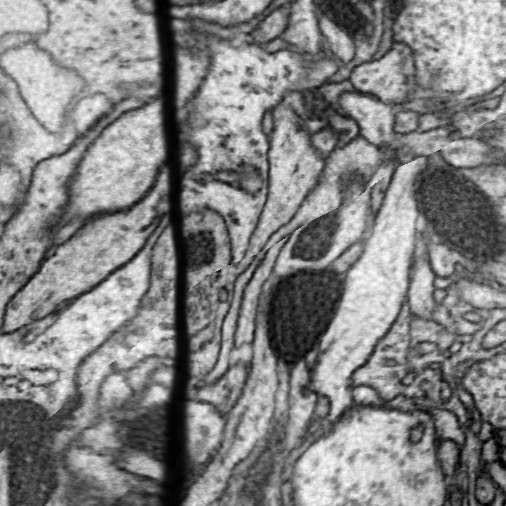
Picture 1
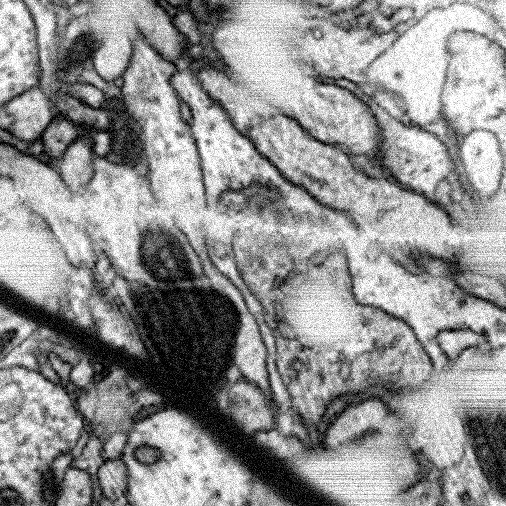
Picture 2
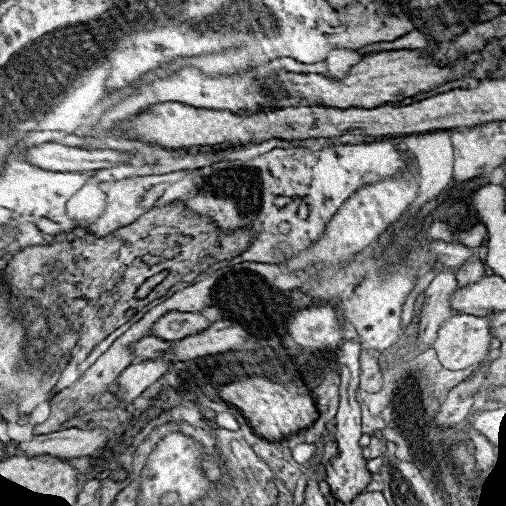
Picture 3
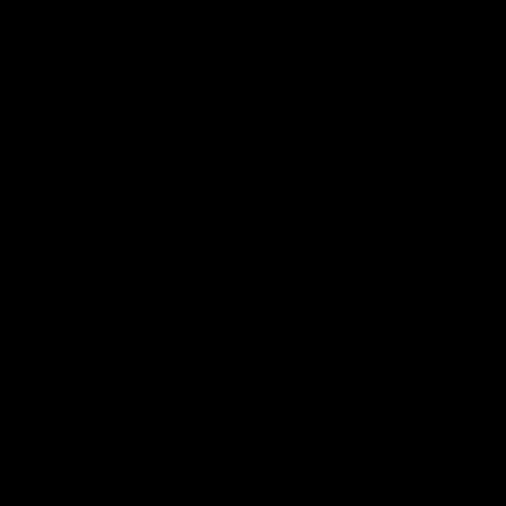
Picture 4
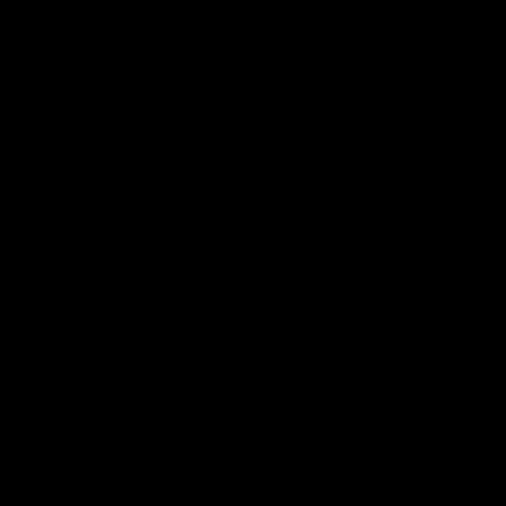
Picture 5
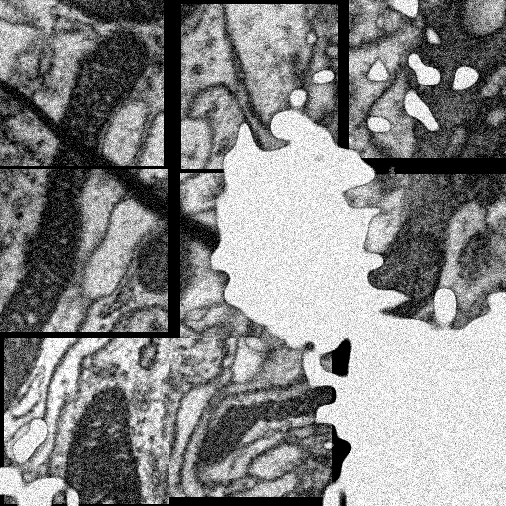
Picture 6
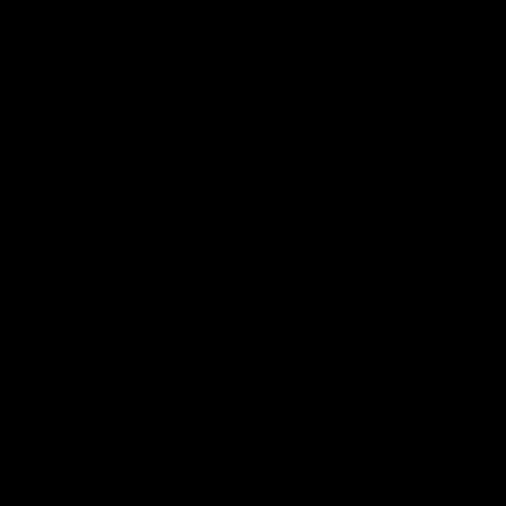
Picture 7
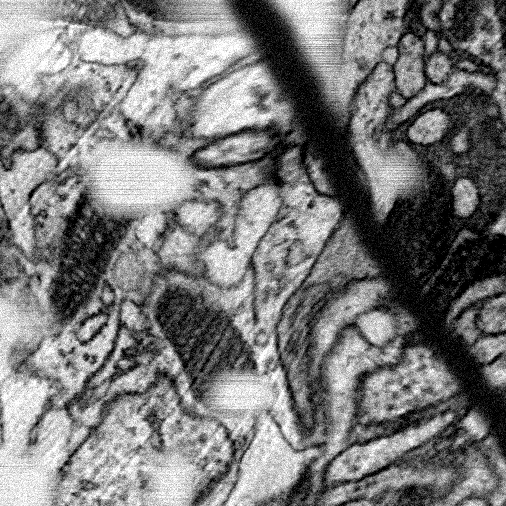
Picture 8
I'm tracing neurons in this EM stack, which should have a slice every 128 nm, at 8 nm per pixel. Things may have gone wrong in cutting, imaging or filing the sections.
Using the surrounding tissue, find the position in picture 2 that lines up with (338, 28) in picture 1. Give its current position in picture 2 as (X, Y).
(105, 42)

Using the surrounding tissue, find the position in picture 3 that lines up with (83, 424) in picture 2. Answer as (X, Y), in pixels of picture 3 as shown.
(299, 498)

